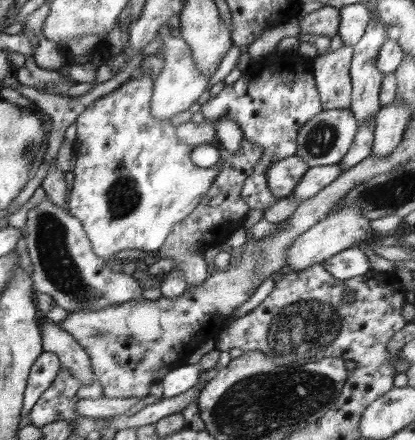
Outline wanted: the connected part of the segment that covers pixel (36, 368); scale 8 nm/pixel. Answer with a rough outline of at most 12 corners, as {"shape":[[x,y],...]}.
{"shape":[[43,351],[30,366],[21,420],[61,370],[54,352]]}

